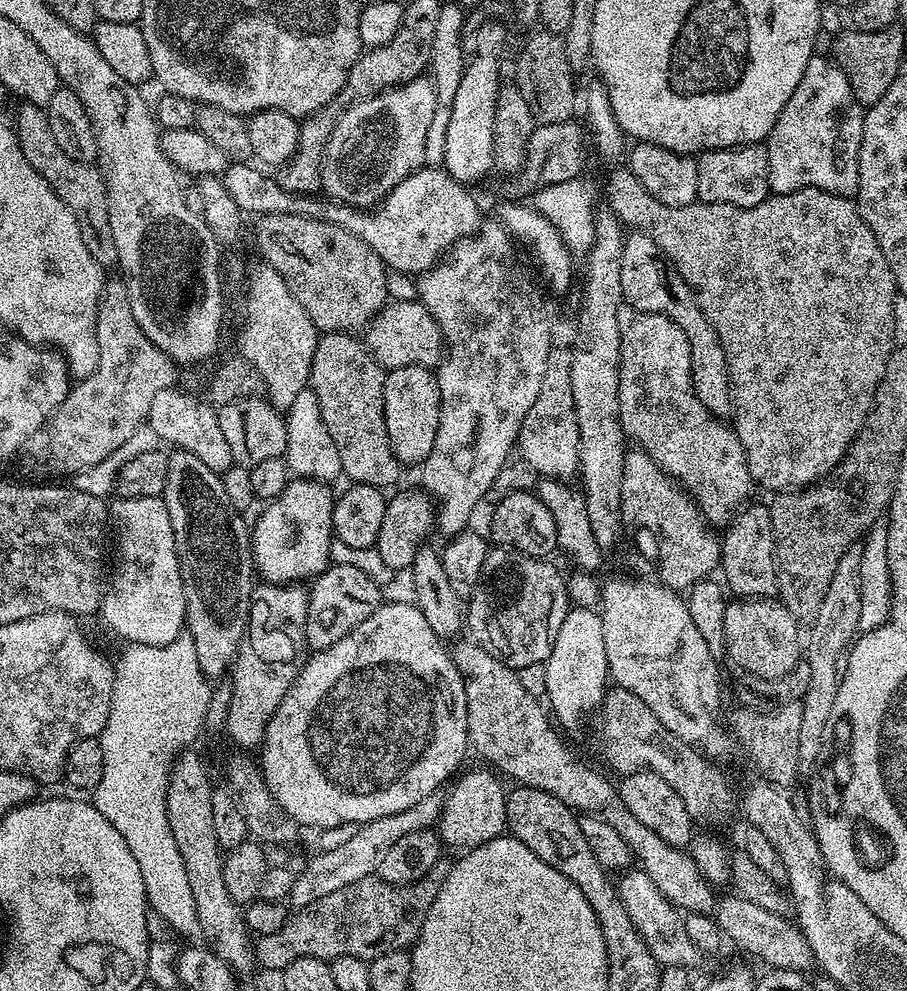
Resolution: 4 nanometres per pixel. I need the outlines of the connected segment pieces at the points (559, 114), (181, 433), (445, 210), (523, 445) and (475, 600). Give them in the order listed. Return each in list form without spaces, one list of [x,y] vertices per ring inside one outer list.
[[[536,30],[536,33],[525,42],[524,49],[521,50],[520,57],[516,60],[514,86],[520,91],[522,98],[526,98],[526,106],[530,106],[530,110],[539,123],[566,123],[573,119],[572,111],[575,108],[577,111],[578,108],[578,88],[576,92],[576,84],[572,79],[574,79],[574,73],[570,64],[566,62],[566,46],[563,35],[558,32]]]
[[[179,387],[160,388],[155,399],[158,403],[154,408],[154,427],[158,438],[165,445],[181,452],[194,454],[202,466],[210,466],[218,474],[223,474],[226,469],[233,467],[230,446],[222,434],[222,426],[218,422],[218,411],[207,399],[195,400],[184,392],[179,392]]]
[[[232,162],[225,167],[222,173],[222,179],[224,185],[226,186],[226,191],[230,193],[230,198],[234,198],[234,202],[238,205],[241,213],[248,214],[248,212],[256,212],[260,216],[269,216],[270,214],[298,214],[299,216],[309,216],[315,220],[321,220],[322,222],[330,222],[331,224],[337,224],[342,226],[342,230],[350,230],[350,234],[354,234],[358,238],[362,238],[362,242],[366,242],[370,246],[370,250],[374,250],[374,254],[378,254],[378,258],[382,258],[384,267],[393,272],[403,272],[413,278],[419,277],[425,272],[429,272],[434,265],[439,262],[441,256],[444,255],[448,249],[453,248],[459,240],[465,240],[468,236],[477,235],[480,231],[480,225],[482,223],[482,217],[480,217],[480,208],[476,205],[476,200],[471,196],[469,189],[465,185],[461,184],[460,181],[456,180],[449,172],[445,172],[443,167],[423,167],[419,168],[418,171],[412,172],[406,177],[402,182],[398,182],[398,186],[394,186],[390,191],[388,191],[383,200],[379,204],[365,210],[362,208],[351,208],[348,204],[342,204],[339,202],[333,202],[331,199],[323,198],[324,200],[319,200],[321,197],[319,195],[313,194],[311,196],[299,196],[298,194],[290,194],[286,190],[282,190],[282,186],[278,186],[278,182],[271,175],[267,176],[264,171],[259,167],[251,168],[253,165],[248,162]]]
[[[553,350],[550,354],[538,398],[534,398],[534,406],[530,406],[522,422],[518,441],[519,455],[535,470],[537,477],[565,482],[577,475],[580,462],[578,420],[574,418],[574,394],[570,394],[571,361],[567,351]]]
[[[489,547],[486,562],[482,562],[480,581],[466,604],[466,628],[472,631],[469,632],[471,639],[480,644],[482,650],[517,670],[543,664],[550,658],[556,631],[560,628],[562,609],[569,603],[565,573],[560,573],[552,562],[548,558],[515,552],[512,548]]]

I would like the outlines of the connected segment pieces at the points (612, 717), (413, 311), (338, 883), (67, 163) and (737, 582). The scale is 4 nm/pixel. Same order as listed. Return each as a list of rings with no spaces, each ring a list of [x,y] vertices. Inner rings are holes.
[[[609,687],[600,703],[600,729],[596,732],[596,748],[600,756],[619,774],[648,769],[662,778],[682,798],[689,817],[697,825],[724,824],[738,812],[738,796],[728,789],[728,780],[715,768],[703,752],[697,752],[682,738],[670,734],[648,706],[630,690]]]
[[[392,300],[385,304],[384,309],[376,315],[376,319],[368,325],[366,335],[368,335],[368,340],[366,339],[368,351],[375,356],[380,367],[385,370],[410,366],[411,364],[417,364],[423,368],[435,369],[440,361],[444,359],[446,351],[444,335],[440,333],[438,322],[434,318],[434,314],[430,314],[430,310],[426,310],[425,305],[416,300]]]
[[[439,795],[424,796],[422,802],[406,810],[398,810],[398,814],[386,814],[368,824],[359,825],[354,838],[348,839],[342,846],[317,851],[317,856],[304,869],[299,869],[295,873],[293,889],[288,894],[287,903],[292,903],[291,907],[299,910],[318,902],[318,898],[326,898],[326,894],[334,894],[334,890],[342,890],[342,886],[350,886],[350,882],[358,882],[362,878],[373,875],[382,854],[386,854],[386,850],[390,850],[390,846],[394,846],[398,838],[404,838],[414,830],[437,827],[441,805],[442,800]]]
[[[17,103],[16,124],[14,131],[22,146],[22,154],[26,154],[26,162],[42,174],[42,178],[54,190],[54,194],[74,214],[74,222],[78,222],[78,230],[82,234],[82,242],[86,250],[90,250],[90,258],[98,262],[105,270],[115,269],[118,264],[118,249],[114,247],[114,234],[110,231],[110,202],[106,194],[106,182],[102,178],[99,167],[95,163],[78,162],[78,158],[70,158],[54,134],[50,134],[48,113],[39,104]]]
[[[767,503],[752,504],[740,509],[728,521],[720,540],[720,567],[723,583],[736,598],[772,598],[776,591],[776,539],[772,510]]]

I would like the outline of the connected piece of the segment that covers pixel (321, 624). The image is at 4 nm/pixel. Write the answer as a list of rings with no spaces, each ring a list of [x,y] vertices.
[[[329,563],[324,573],[317,575],[308,588],[308,617],[304,627],[304,639],[312,652],[321,652],[334,642],[342,642],[354,626],[362,626],[382,603],[381,585],[376,584],[355,566]]]

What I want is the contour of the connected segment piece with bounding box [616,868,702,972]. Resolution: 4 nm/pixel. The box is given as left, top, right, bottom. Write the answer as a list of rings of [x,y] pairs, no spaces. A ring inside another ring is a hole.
[[[641,868],[627,869],[616,882],[619,900],[626,907],[626,912],[638,930],[639,936],[646,942],[647,949],[661,967],[678,966],[689,972],[695,971],[702,960],[702,954],[686,935],[683,911],[673,904],[658,890],[650,876]]]

